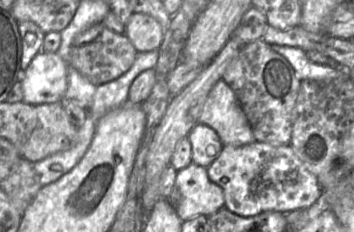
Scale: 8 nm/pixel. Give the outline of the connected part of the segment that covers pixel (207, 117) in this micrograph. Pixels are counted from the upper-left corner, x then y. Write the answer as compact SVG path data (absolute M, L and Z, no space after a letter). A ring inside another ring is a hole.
M223 79L210 90L199 123L211 127L223 146L242 146L256 141L234 91Z

